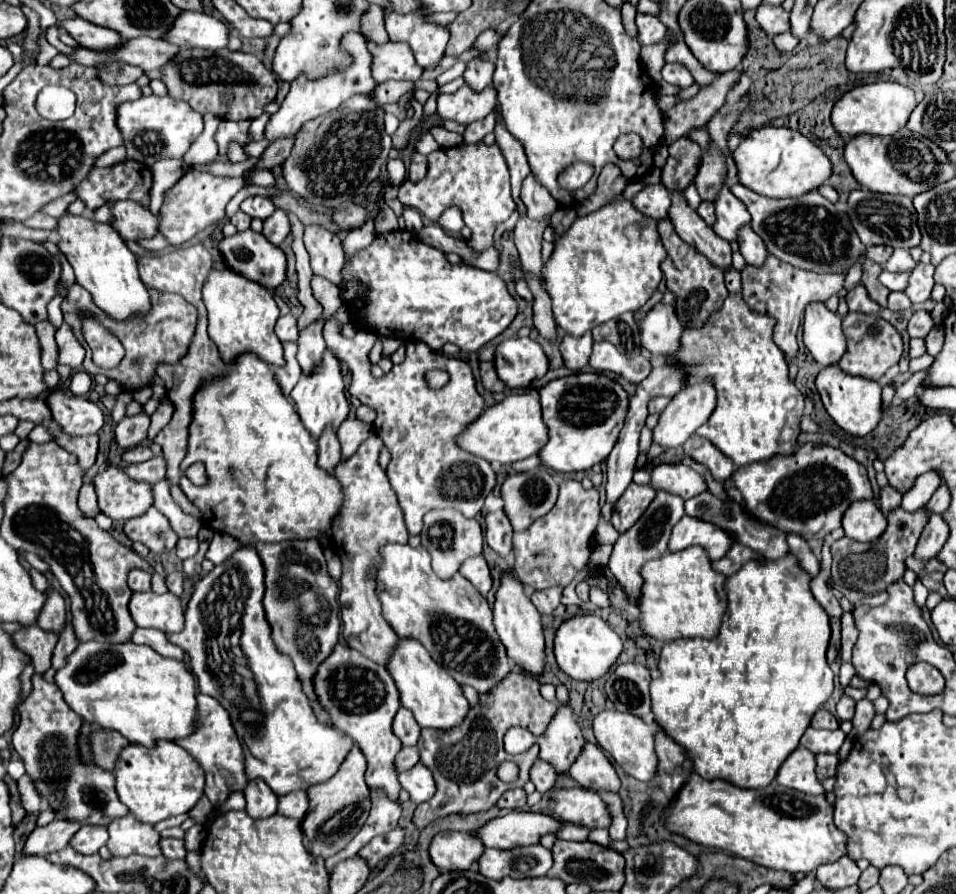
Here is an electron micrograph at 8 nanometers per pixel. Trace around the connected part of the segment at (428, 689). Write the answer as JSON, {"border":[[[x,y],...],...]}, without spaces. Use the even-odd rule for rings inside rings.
{"border":[[[400,638],[400,642],[396,644],[394,652],[388,658],[386,670],[390,672],[398,686],[402,706],[412,710],[416,722],[422,728],[452,728],[464,720],[470,704],[464,698],[460,684],[432,660],[432,656],[418,640]]]}

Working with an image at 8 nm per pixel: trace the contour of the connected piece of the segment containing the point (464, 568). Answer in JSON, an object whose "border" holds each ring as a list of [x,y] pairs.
{"border":[[[474,556],[468,558],[462,566],[460,566],[460,574],[470,580],[474,584],[474,588],[486,596],[486,592],[492,588],[492,578],[490,578],[490,570],[488,564],[484,560],[484,556]]]}

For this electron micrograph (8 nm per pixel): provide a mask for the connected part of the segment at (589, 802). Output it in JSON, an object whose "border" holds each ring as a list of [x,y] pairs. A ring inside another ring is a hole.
{"border":[[[552,788],[554,816],[562,822],[572,822],[586,828],[608,828],[610,812],[596,792],[582,788]]]}

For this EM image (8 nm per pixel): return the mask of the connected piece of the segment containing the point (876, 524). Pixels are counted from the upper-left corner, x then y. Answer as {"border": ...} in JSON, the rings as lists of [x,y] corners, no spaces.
{"border":[[[858,500],[846,510],[842,528],[848,538],[858,542],[872,542],[886,530],[886,516],[872,500]]]}

